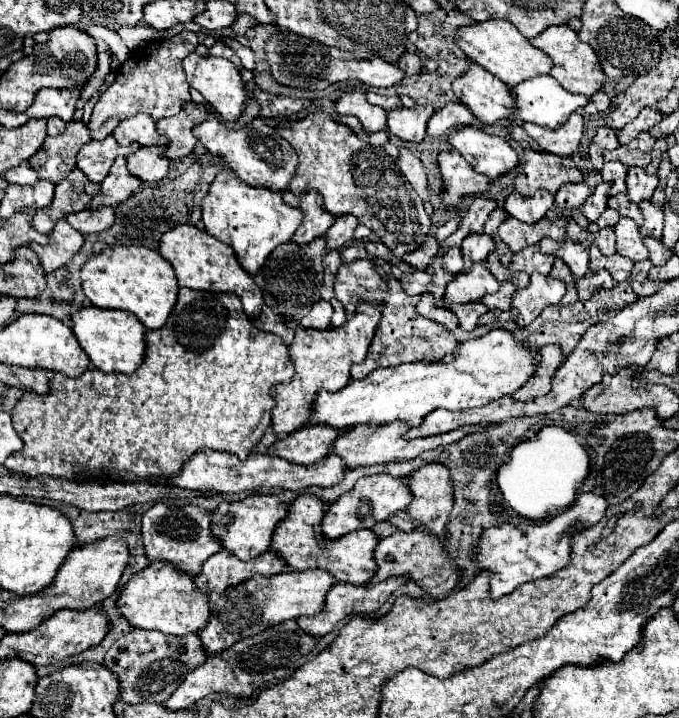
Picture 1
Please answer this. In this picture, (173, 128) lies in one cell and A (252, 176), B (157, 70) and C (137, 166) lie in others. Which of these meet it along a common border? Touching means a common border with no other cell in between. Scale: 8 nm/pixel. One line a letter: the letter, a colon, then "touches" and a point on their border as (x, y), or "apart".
A: touches (196, 126)
B: touches (174, 114)
C: touches (165, 155)

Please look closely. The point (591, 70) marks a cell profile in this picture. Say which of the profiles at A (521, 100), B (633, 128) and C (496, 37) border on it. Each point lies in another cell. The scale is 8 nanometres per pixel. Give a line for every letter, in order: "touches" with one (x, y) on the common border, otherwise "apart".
A: touches (566, 88)
B: apart
C: touches (543, 52)

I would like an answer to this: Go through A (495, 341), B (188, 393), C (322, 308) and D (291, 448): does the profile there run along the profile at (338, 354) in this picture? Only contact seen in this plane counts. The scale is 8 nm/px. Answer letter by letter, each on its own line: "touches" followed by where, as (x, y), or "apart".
A: touches (325, 390)
B: touches (281, 384)
C: touches (314, 329)
D: touches (294, 430)

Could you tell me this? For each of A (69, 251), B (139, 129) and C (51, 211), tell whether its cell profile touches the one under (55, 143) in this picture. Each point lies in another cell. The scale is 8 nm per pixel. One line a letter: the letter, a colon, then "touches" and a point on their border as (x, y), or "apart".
A: apart
B: apart
C: touches (65, 176)

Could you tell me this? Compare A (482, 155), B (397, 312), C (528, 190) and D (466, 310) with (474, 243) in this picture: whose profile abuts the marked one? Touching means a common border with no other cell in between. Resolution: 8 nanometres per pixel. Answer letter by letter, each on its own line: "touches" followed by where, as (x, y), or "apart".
A: apart
B: apart
C: apart
D: apart

